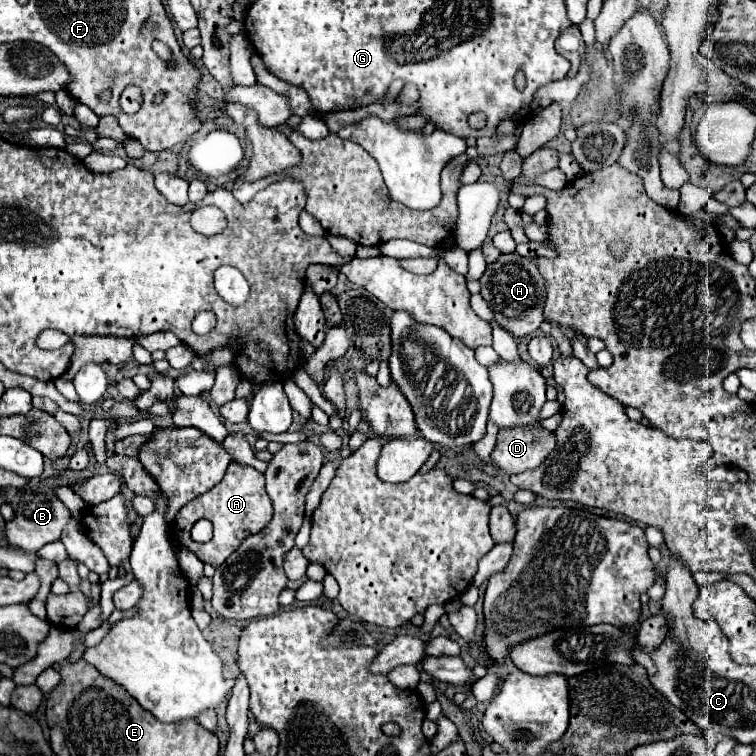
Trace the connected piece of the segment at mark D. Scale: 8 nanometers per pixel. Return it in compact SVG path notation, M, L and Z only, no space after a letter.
M539 424L505 428L497 434L497 446L491 452L491 462L507 474L519 474L537 468L553 448L555 434Z

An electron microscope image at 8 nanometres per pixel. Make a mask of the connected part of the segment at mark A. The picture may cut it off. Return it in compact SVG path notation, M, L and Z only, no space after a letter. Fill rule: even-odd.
M233 462L217 486L213 486L209 492L205 492L197 498L193 498L189 504L185 504L175 514L175 518L169 526L169 532L171 532L169 536L171 536L171 542L177 544L179 548L189 548L201 562L207 562L217 568L237 550L237 546L247 536L261 532L261 528L265 528L265 524L269 524L271 516L273 516L273 506L265 492L265 476L251 466ZM201 518L211 520L213 528L215 528L213 538L207 544L199 544L199 542L191 540L191 526Z

